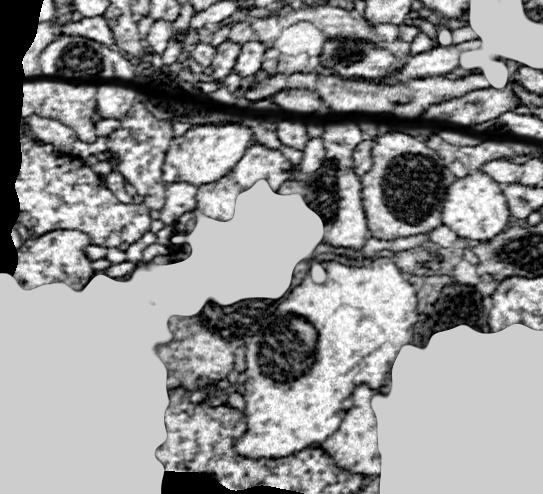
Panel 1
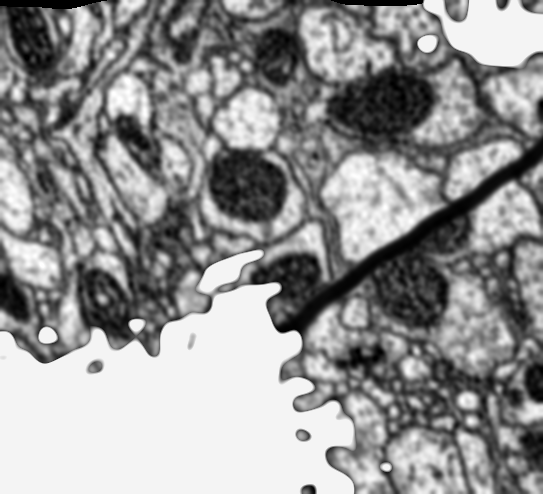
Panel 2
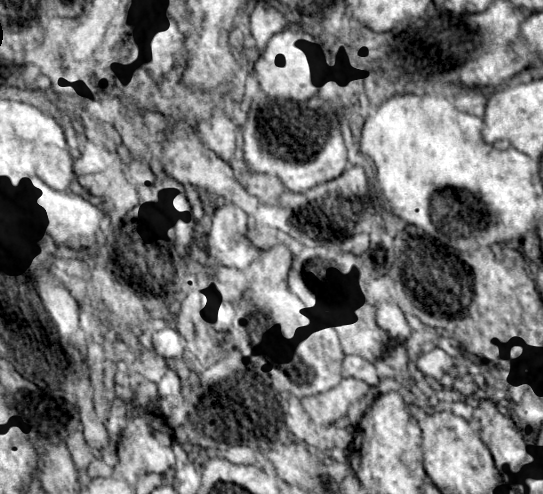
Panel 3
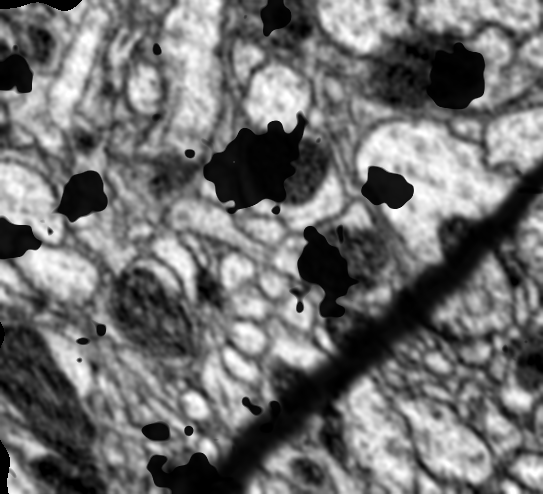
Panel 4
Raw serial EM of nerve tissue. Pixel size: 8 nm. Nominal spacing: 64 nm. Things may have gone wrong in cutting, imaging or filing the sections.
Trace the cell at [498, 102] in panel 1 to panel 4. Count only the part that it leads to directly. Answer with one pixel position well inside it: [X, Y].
[190, 213]

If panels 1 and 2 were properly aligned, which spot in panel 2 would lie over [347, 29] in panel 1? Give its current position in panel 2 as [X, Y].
[82, 303]

